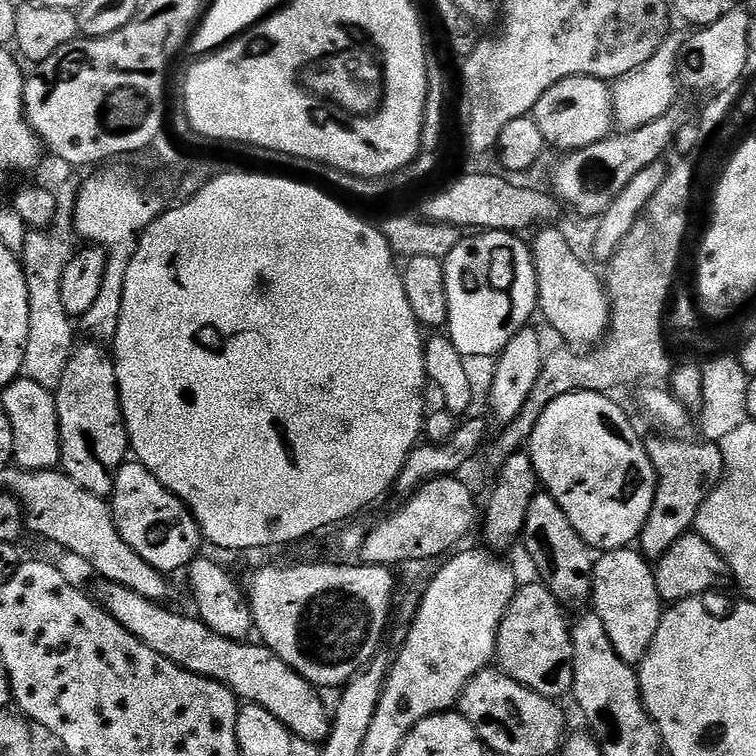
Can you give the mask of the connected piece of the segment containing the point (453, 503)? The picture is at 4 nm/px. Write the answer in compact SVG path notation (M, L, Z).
M437 476L434 480L427 480L427 482L425 482L424 485L422 485L422 487L416 489L416 491L411 493L411 495L409 495L405 500L408 501L406 501L405 504L401 506L401 508L394 509L393 512L389 514L389 516L382 517L381 520L373 526L373 528L369 527L367 529L364 538L364 545L360 548L358 553L359 559L363 561L365 565L397 566L396 564L404 564L407 562L407 560L432 560L435 558L435 556L440 556L439 558L447 557L449 553L451 553L453 550L459 549L461 545L463 545L460 543L462 543L463 540L467 538L468 531L470 531L471 528L475 526L475 524L477 527L478 508L476 512L476 500L474 497L472 497L471 490L468 489L467 486L464 485L462 481L460 481L460 478L457 478L456 476Z

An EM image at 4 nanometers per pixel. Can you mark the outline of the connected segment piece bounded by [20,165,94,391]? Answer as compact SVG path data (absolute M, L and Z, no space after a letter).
M88 165L75 168L62 178L62 190L56 195L55 216L46 229L31 229L21 252L21 264L27 284L27 300L30 302L30 325L27 330L26 350L23 356L23 375L53 391L62 382L66 362L72 356L74 342L73 319L66 314L62 303L62 276L76 251L75 224L77 198L83 181L94 174L93 167Z

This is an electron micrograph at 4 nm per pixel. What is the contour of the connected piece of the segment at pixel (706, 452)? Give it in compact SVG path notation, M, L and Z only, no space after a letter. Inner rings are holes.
M668 434L656 435L660 436L647 437L646 440L648 457L656 471L654 506L650 506L650 518L646 518L646 526L642 526L642 534L638 541L639 551L652 562L666 554L666 550L670 550L670 546L674 546L678 538L687 536L693 531L702 502L706 502L708 495L720 485L720 479L724 476L724 455L720 452L719 443L695 444L692 440L680 440L684 438L673 438Z

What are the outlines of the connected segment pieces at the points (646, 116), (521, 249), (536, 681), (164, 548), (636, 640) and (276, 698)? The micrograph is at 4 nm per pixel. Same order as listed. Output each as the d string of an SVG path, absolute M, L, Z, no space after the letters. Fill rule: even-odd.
M675 34L665 39L664 45L650 58L650 62L642 62L630 74L622 74L622 78L611 81L612 115L614 124L620 132L633 132L654 118L662 118L666 110L670 110L678 99L676 80L678 84L678 65L682 60L682 40Z
M480 230L475 234L465 235L460 244L450 250L448 259L443 261L448 299L446 335L463 356L496 356L504 351L514 334L529 327L531 320L528 319L537 315L536 267L532 261L531 247L520 240L523 239L514 232Z
M543 583L528 584L517 587L516 597L505 610L500 623L500 629L496 635L496 660L499 671L505 672L510 678L514 678L522 686L534 690L543 696L561 698L568 696L572 691L574 682L574 666L572 665L572 633L570 620L564 617L565 609L562 607L555 594Z
M125 462L118 470L114 490L110 500L112 517L118 526L118 534L150 566L154 566L165 574L173 574L187 569L193 560L197 559L196 552L202 545L200 527L196 524L192 511L183 504L146 466L139 462Z
M631 547L603 553L594 566L590 604L598 618L602 618L602 626L606 626L606 634L610 634L610 643L618 658L633 666L642 663L654 642L654 634L658 634L662 615L653 565Z
M100 580L97 585L94 591L96 603L115 618L118 626L130 630L138 642L150 646L154 654L162 654L162 658L170 658L170 662L194 674L224 684L241 701L265 707L285 724L293 737L323 742L331 734L333 713L329 705L328 708L324 705L320 697L323 695L263 643L222 638L195 615L171 612L163 603L142 598L142 594L134 594L134 590L126 590L126 586L118 586L109 580Z

